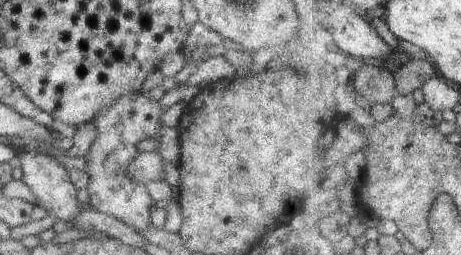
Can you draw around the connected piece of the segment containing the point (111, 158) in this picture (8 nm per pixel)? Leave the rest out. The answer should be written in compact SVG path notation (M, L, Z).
M136 92L121 97L110 109L102 110L92 120L97 127L97 136L89 153L84 157L88 163L89 206L91 209L131 227L137 232L152 227L151 213L154 203L145 189L145 185L134 183L126 175L128 164L138 155L135 145L152 138L162 129L160 116L163 110L156 100L151 100L147 93Z

